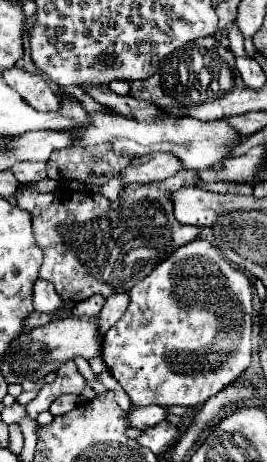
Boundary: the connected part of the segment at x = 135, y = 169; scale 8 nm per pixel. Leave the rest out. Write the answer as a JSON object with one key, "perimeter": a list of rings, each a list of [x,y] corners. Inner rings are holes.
{"perimeter":[[[153,153],[145,155],[141,159],[133,159],[129,167],[125,167],[119,173],[119,179],[123,185],[131,183],[153,183],[153,181],[163,181],[167,177],[173,177],[181,169],[181,163],[173,159],[173,155],[163,155],[163,153]]]}

